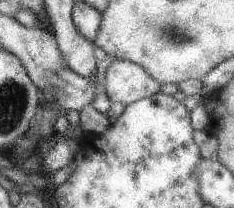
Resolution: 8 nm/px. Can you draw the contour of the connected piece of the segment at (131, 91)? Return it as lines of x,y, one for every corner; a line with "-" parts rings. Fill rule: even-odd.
112,60
104,74
104,86
112,103
128,106
158,93
161,87
161,82
152,78
139,64
130,61

